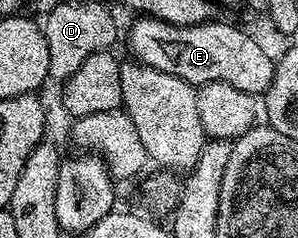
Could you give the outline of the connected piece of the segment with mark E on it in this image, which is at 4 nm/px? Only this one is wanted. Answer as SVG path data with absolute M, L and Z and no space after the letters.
M143 16L131 28L127 36L127 44L136 61L145 66L153 66L153 70L161 70L165 74L173 74L192 86L209 82L229 82L229 86L237 86L237 90L245 90L250 96L258 97L266 93L267 87L275 77L276 61L250 36L231 24L170 24L158 20L155 16Z

